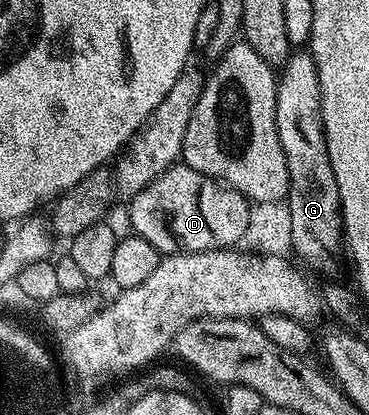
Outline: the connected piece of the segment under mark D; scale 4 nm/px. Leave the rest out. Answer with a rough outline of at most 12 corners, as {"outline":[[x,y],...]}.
{"outline":[[184,164],[128,206],[162,256],[228,250],[249,199]]}

